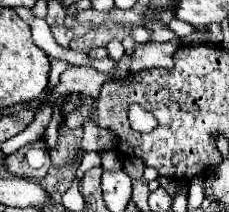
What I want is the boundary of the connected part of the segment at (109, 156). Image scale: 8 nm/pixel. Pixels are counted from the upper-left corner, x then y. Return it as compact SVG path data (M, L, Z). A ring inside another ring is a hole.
M114 150L100 152L100 154L102 154L102 170L104 172L116 172L122 168L122 160L118 158L118 154Z

